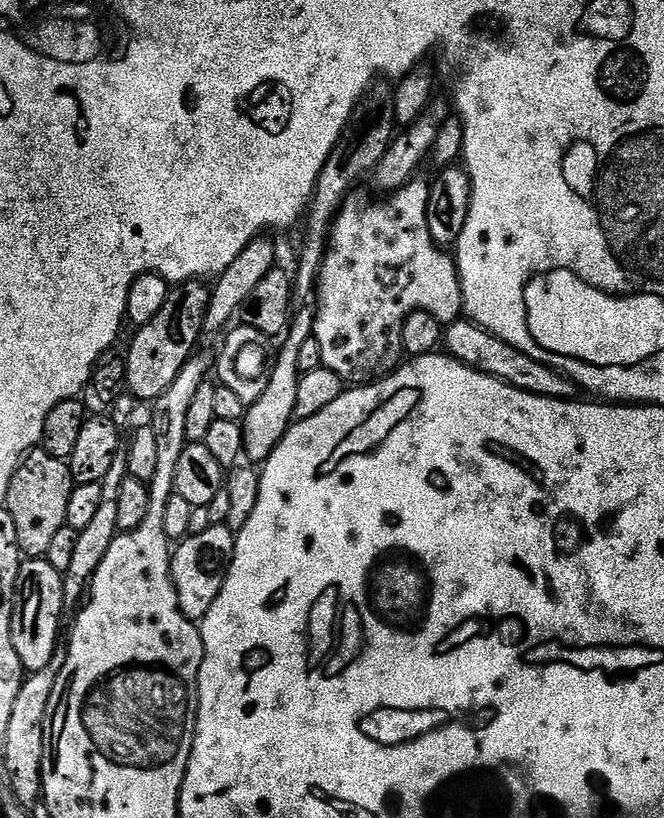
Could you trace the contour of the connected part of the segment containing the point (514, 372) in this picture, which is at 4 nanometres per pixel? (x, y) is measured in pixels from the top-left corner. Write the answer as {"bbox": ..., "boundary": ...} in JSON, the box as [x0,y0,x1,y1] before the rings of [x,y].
{"bbox":[442,318,578,400],"boundary":[[[461,318],[447,325],[442,332],[442,344],[447,355],[453,360],[460,360],[477,372],[490,374],[494,378],[506,381],[507,384],[513,384],[515,388],[521,388],[524,392],[555,400],[570,400],[577,395],[575,392],[578,392],[578,384],[572,377],[530,358],[530,354],[522,354],[522,350],[510,346],[505,340],[498,338],[493,332],[487,332],[471,319]]]}

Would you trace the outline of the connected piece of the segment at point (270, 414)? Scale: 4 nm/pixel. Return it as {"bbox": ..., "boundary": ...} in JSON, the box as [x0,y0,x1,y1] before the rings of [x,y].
{"bbox":[241,307,315,464],"boundary":[[[300,307],[293,313],[289,328],[281,341],[282,346],[277,349],[271,374],[268,376],[266,390],[257,402],[245,409],[241,423],[245,457],[254,464],[263,463],[276,448],[278,442],[284,437],[293,421],[294,405],[298,396],[298,382],[301,373],[298,370],[299,351],[306,340],[315,331],[315,309]]]}

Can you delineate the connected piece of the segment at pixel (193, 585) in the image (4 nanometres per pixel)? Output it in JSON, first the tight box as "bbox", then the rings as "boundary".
{"bbox":[172,524,236,622],"boundary":[[[213,524],[202,534],[188,536],[175,545],[172,554],[172,581],[180,609],[186,618],[199,622],[210,610],[210,606],[214,606],[214,598],[218,598],[228,567],[234,558],[235,545],[236,533],[226,524]]]}

